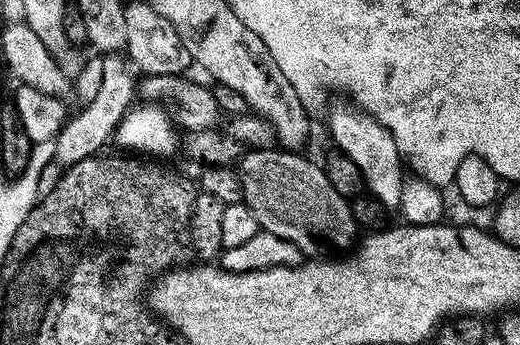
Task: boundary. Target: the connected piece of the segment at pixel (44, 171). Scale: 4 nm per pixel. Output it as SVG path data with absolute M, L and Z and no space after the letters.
M117 53L106 54L102 58L101 86L100 91L93 97L93 101L84 104L80 113L72 114L62 129L56 135L51 149L54 149L53 163L47 163L38 170L38 193L40 198L47 196L53 191L57 181L63 175L64 170L76 164L77 161L91 158L98 154L107 139L112 138L115 128L130 110L133 97L137 95L137 81L132 77L130 66L124 56Z

